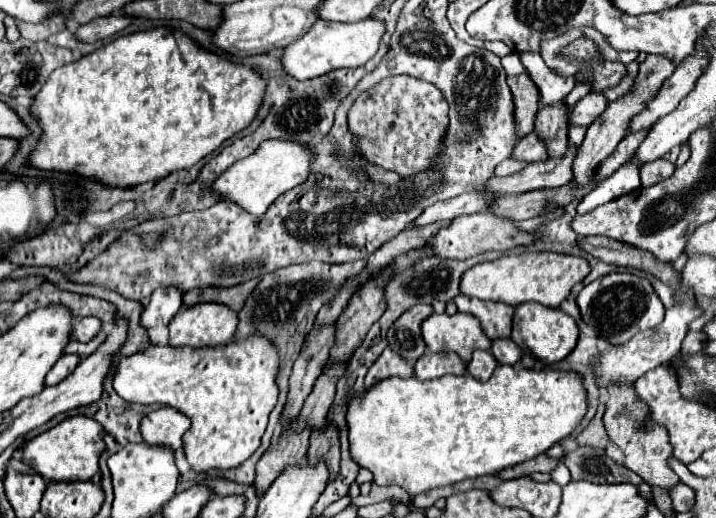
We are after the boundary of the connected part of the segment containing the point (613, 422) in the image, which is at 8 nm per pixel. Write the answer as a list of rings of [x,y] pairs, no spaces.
[[[627,385],[609,387],[609,401],[607,401],[607,411],[603,415],[603,421],[605,421],[609,439],[625,453],[627,469],[637,473],[647,485],[661,487],[665,491],[671,491],[679,483],[679,477],[675,475],[675,471],[671,471],[667,463],[667,459],[673,453],[667,429],[647,419],[647,407],[635,399],[633,387],[627,387]]]

